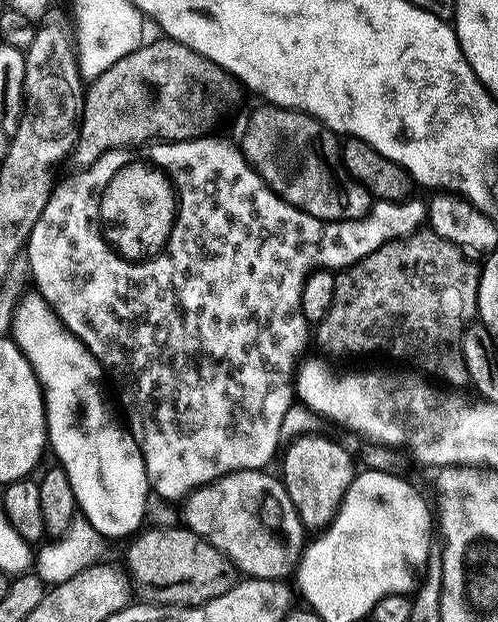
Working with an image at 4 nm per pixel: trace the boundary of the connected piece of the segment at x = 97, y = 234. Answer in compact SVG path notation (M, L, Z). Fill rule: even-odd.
M195 137L192 139L175 139L173 141L151 141L140 147L118 147L114 151L105 151L102 156L97 159L90 167L85 169L75 170L75 175L71 179L66 179L55 186L53 193L50 194L48 205L44 205L44 213L40 213L40 217L34 222L34 228L29 239L26 240L24 248L24 259L30 262L30 271L34 274L33 285L38 294L46 299L47 305L58 315L59 321L62 322L69 331L80 340L84 346L97 357L98 362L114 379L119 379L122 382L122 395L126 398L126 403L130 406L130 423L128 427L131 432L136 433L140 440L142 449L142 460L144 461L144 469L146 476L150 482L150 490L156 496L159 495L162 501L174 501L170 499L185 500L186 496L191 491L196 491L200 487L205 487L207 483L215 483L220 477L231 475L233 471L257 471L267 466L266 462L273 457L278 451L278 443L282 439L282 426L284 425L284 417L290 412L291 407L296 403L296 376L299 374L300 364L303 362L304 356L307 354L306 342L311 342L312 331L306 322L304 313L302 312L302 290L306 284L306 279L313 271L327 270L331 273L337 272L339 269L351 267L353 263L358 263L368 253L372 253L376 249L380 249L380 245L384 245L393 239L403 239L406 235L410 235L413 231L419 230L427 222L428 207L425 202L422 203L418 197L405 199L403 203L384 203L381 201L375 202L371 206L370 211L364 217L359 219L340 219L337 221L327 221L325 219L317 219L308 213L304 213L300 209L293 207L291 203L286 203L279 195L277 195L265 183L262 178L254 172L250 162L242 155L241 150L237 146L234 147L226 139L214 139L218 137Z

